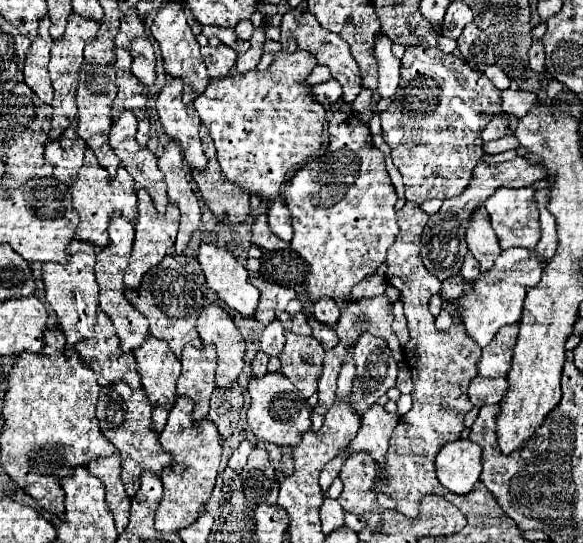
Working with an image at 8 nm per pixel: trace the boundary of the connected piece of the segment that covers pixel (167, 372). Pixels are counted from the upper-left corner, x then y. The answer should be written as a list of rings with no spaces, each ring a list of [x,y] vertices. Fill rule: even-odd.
[[[149,335],[145,339],[145,343],[139,349],[133,351],[133,355],[135,355],[135,361],[137,361],[137,371],[139,371],[143,389],[147,393],[147,399],[153,405],[153,429],[159,433],[165,427],[165,421],[167,421],[167,415],[169,415],[171,407],[175,405],[175,397],[177,397],[175,383],[177,383],[177,379],[181,375],[181,363],[171,353],[167,343],[155,339],[153,335]]]

